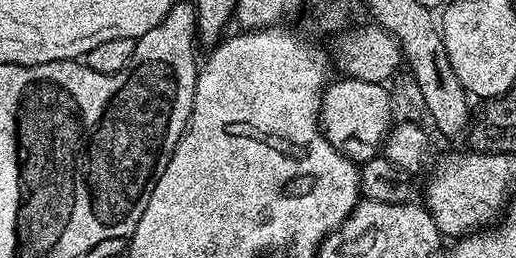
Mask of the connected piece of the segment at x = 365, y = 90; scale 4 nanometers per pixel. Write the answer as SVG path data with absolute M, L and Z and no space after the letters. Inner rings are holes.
M347 76L341 79L341 82L333 81L320 100L320 128L335 150L343 152L350 161L362 164L381 153L388 131L394 125L392 96L385 83Z

